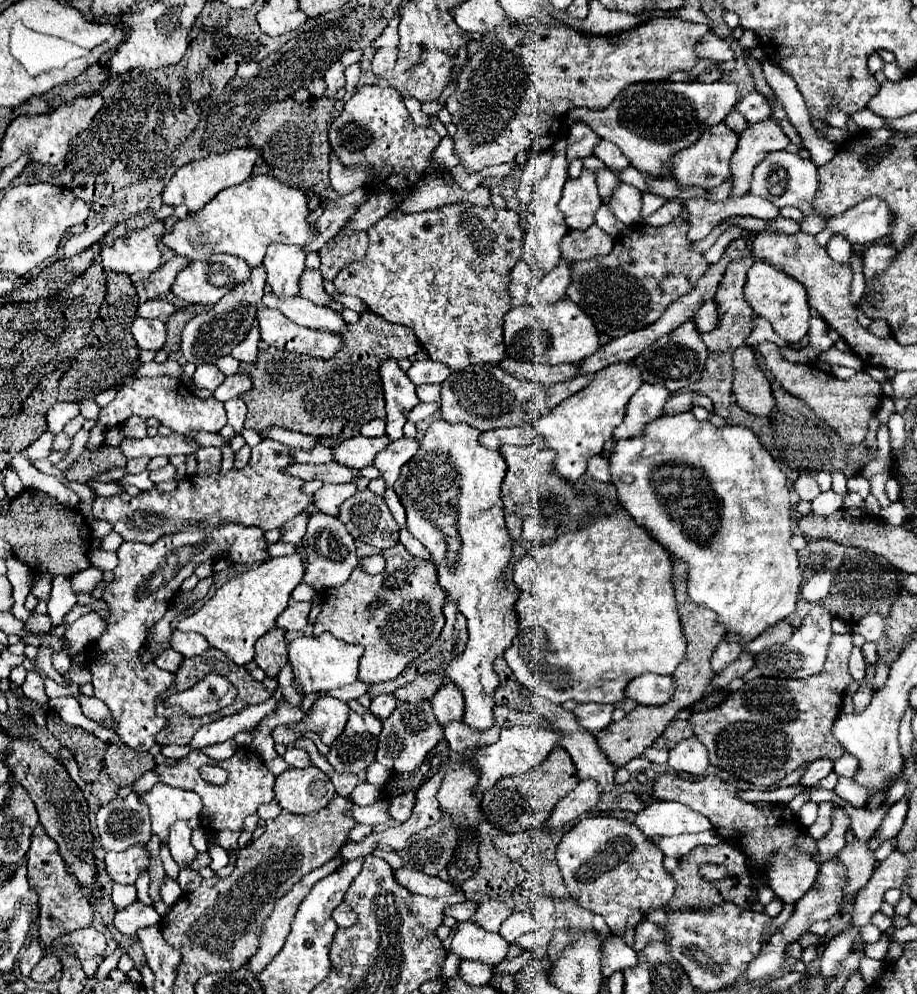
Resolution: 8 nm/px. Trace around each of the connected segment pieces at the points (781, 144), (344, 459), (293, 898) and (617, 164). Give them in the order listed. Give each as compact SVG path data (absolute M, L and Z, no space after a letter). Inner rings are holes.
M769 117L755 125L749 125L739 135L739 147L731 157L731 181L733 191L731 197L743 197L751 187L751 171L753 167L771 151L785 149L789 145L787 135L781 127Z
M355 435L351 439L345 439L341 445L333 445L331 453L335 457L335 463L345 465L349 469L363 469L373 463L373 457L387 447L387 437L363 437Z
M339 859L327 861L325 865L317 867L311 873L307 873L299 883L293 885L293 889L289 893L285 893L277 901L275 909L271 911L271 915L263 923L257 951L249 957L247 969L251 969L253 973L259 973L267 963L271 963L271 959L281 951L281 947L283 947L283 943L285 943L285 939L287 939L287 935L291 931L291 921L293 921L293 915L295 915L295 909L299 907L303 897L311 891L311 887L319 879L331 875L339 865L341 865Z
M601 141L595 147L595 157L599 157L611 171L623 171L629 167L629 161L625 159L625 155L611 141Z

